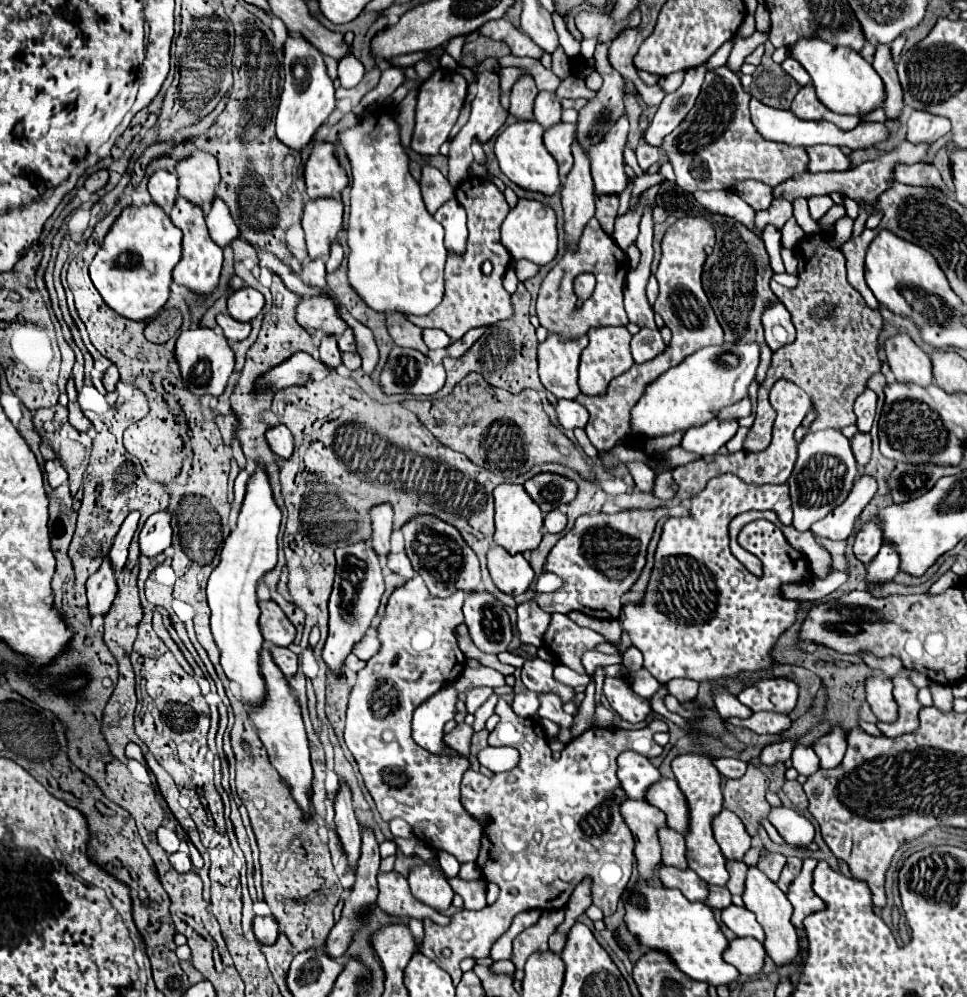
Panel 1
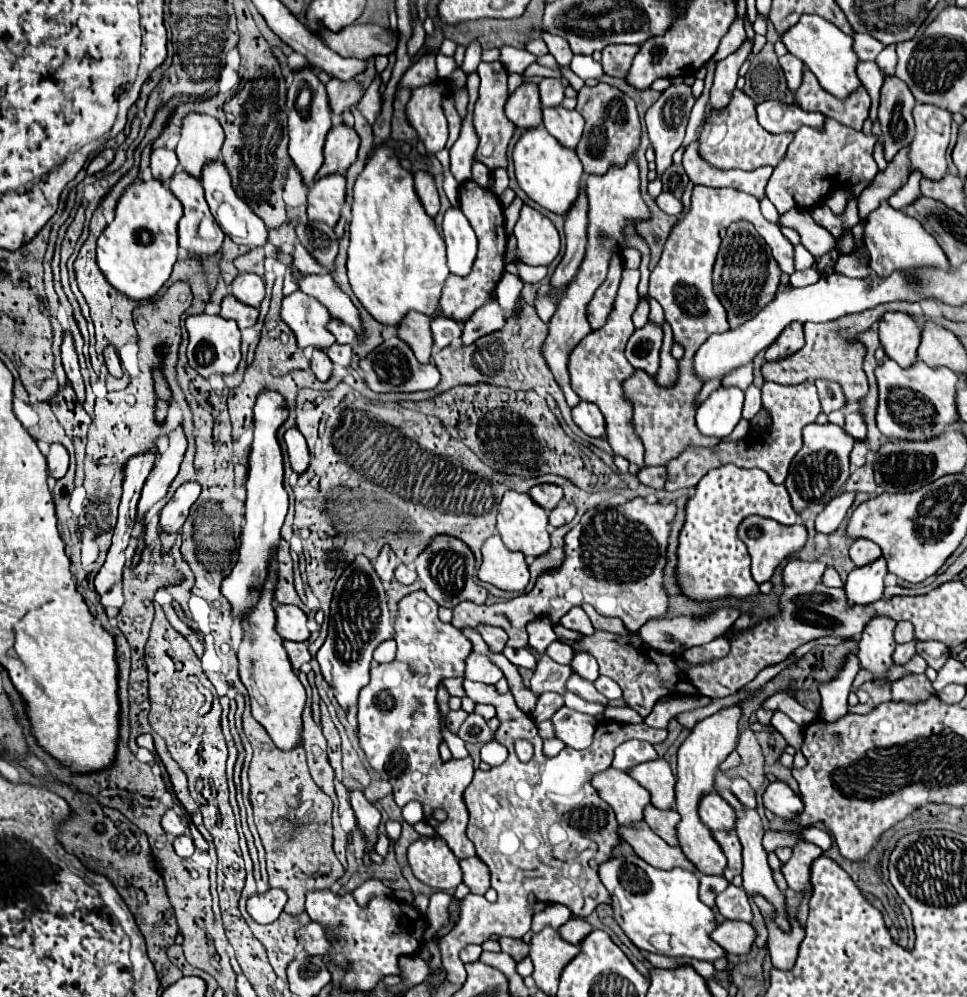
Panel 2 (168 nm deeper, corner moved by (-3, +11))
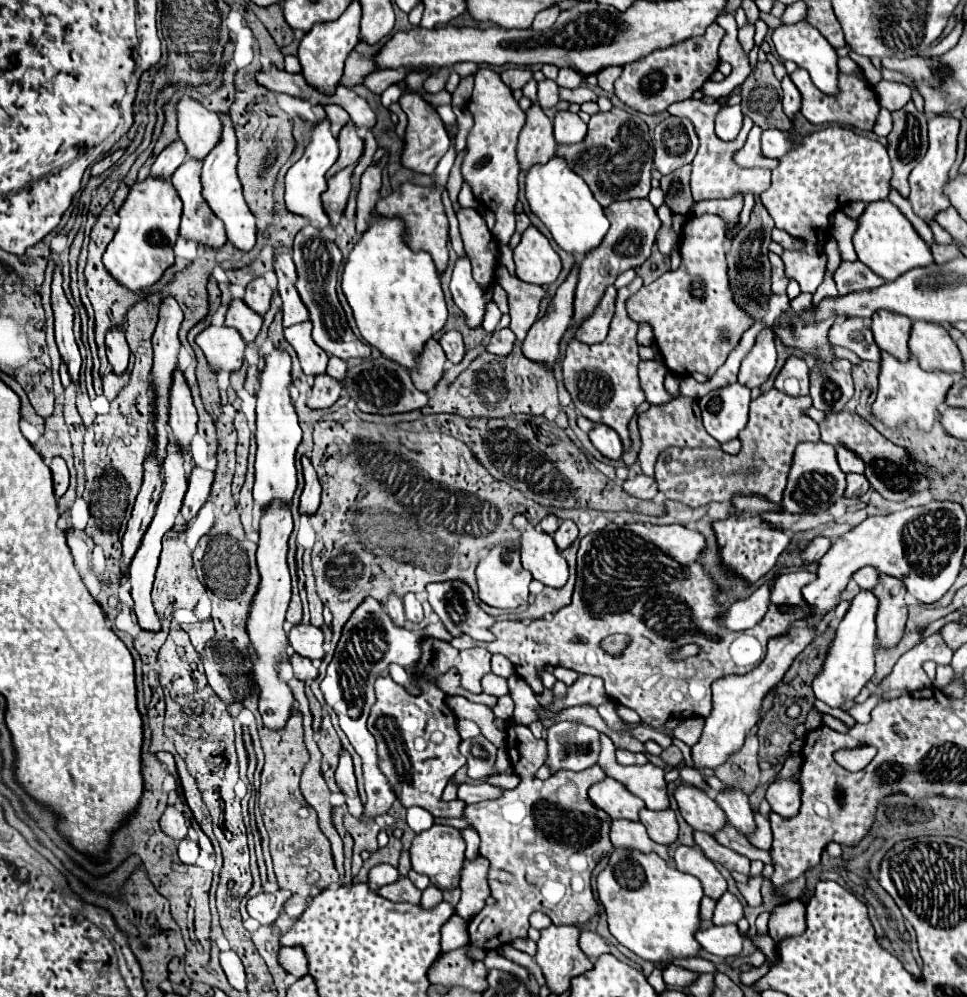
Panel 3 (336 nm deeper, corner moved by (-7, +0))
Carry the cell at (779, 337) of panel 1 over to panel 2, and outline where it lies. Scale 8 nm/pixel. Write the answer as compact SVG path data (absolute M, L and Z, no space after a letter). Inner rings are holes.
M792 322L778 338L776 342L766 350L766 362L778 362L782 358L788 358L796 354L804 346L804 332L800 322Z

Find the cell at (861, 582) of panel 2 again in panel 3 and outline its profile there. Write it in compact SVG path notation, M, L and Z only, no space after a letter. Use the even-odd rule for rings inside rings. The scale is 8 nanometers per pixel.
M860 591L852 603L844 619L836 629L836 639L830 645L828 657L824 661L822 671L812 681L812 689L816 699L830 707L842 707L846 703L846 695L858 695L860 689L874 675L874 645L876 645L876 611L878 597L872 591Z

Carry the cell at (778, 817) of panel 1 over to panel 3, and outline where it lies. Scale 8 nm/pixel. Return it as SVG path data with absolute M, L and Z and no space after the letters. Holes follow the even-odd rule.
M776 779L766 791L772 811L784 819L796 817L800 811L800 785L796 779Z

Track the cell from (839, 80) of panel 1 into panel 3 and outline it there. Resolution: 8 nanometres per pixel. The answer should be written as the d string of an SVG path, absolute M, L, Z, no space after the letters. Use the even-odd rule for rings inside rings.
M798 21L794 25L780 25L772 33L772 41L774 41L774 47L776 47L778 55L784 61L794 61L798 67L806 69L812 77L812 83L822 93L826 93L826 95L838 93L838 75L840 75L838 55L836 55L836 49L826 41L826 37L822 37L822 33L818 29L814 29L806 21Z

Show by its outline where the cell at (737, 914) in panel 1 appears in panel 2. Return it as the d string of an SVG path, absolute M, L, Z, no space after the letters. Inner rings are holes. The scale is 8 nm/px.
M730 884L724 892L720 892L716 896L716 906L718 906L718 912L724 918L744 920L744 922L752 920L748 896L746 896L746 892L742 888L736 888L734 884Z

